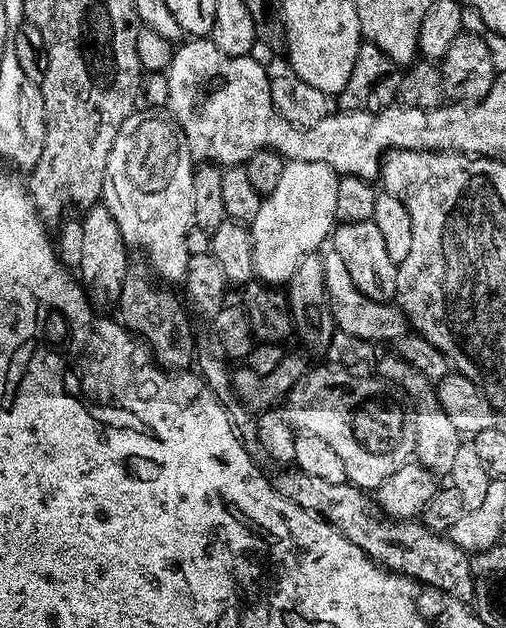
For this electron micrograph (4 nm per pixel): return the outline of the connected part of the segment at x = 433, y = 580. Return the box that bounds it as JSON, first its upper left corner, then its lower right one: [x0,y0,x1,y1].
[272,469,474,604]

